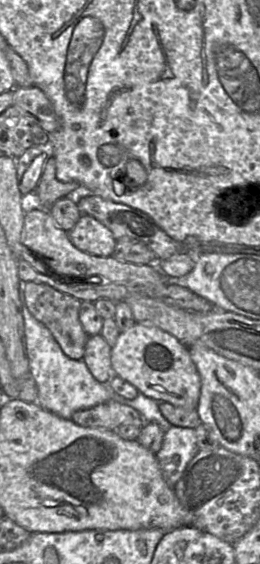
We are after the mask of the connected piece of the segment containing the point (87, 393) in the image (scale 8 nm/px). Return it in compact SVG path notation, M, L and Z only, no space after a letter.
M20 281L19 299L24 321L29 369L36 382L38 404L61 418L72 420L73 414L77 411L92 408L109 400L115 400L124 405L131 406L142 415L146 423L154 422L166 433L172 425L162 415L157 401L145 396L141 392L132 400L123 398L111 391L107 384L98 382L90 373L83 360L73 360L63 353L50 330L36 320L27 308L24 296L24 284Z

